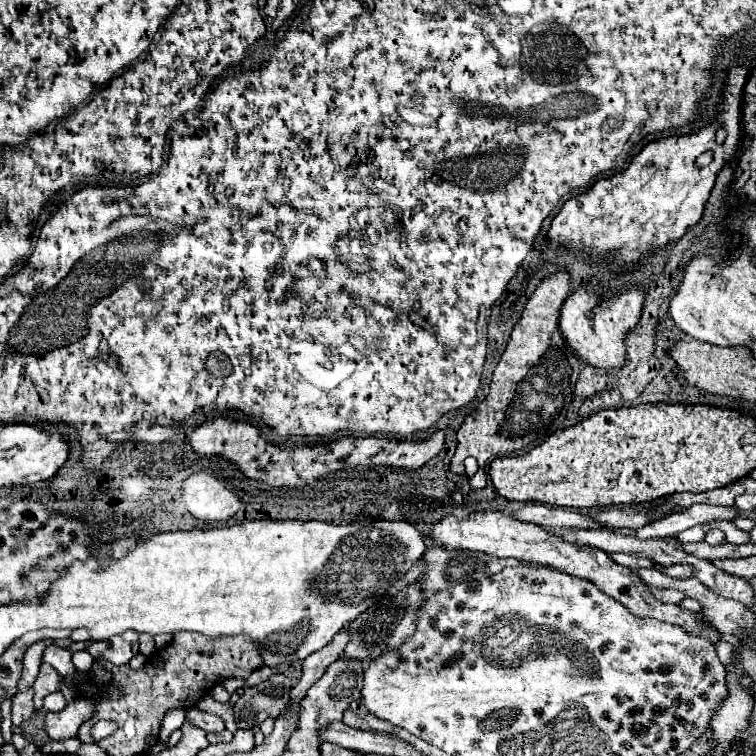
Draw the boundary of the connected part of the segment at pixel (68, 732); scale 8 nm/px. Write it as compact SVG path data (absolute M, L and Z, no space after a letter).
M79 698L67 704L61 712L47 712L45 714L45 726L43 730L51 740L63 740L63 738L75 738L79 726L93 714L93 704Z

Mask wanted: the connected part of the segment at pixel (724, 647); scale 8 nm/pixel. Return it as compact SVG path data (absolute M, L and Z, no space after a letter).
M725 641L718 642L715 646L721 662L729 666L733 661L733 646Z

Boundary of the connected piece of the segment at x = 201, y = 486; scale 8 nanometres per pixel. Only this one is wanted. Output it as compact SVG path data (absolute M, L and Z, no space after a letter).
M207 472L191 474L183 482L183 502L201 520L229 520L241 508L241 500Z

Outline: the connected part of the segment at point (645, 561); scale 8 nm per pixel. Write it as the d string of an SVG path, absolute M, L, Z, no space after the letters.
M615 552L611 554L611 558L621 564L621 566L629 566L631 570L637 570L637 568L647 568L647 566L655 566L655 562L651 558L643 558L643 556L637 556L637 554L623 554L623 552Z

